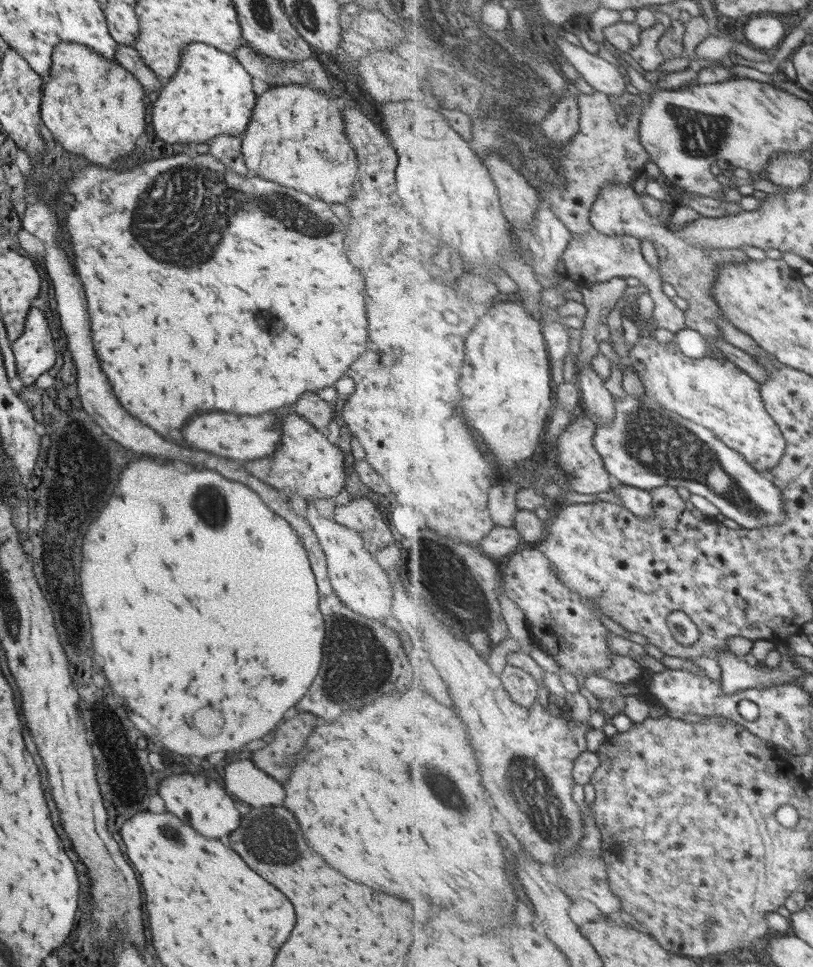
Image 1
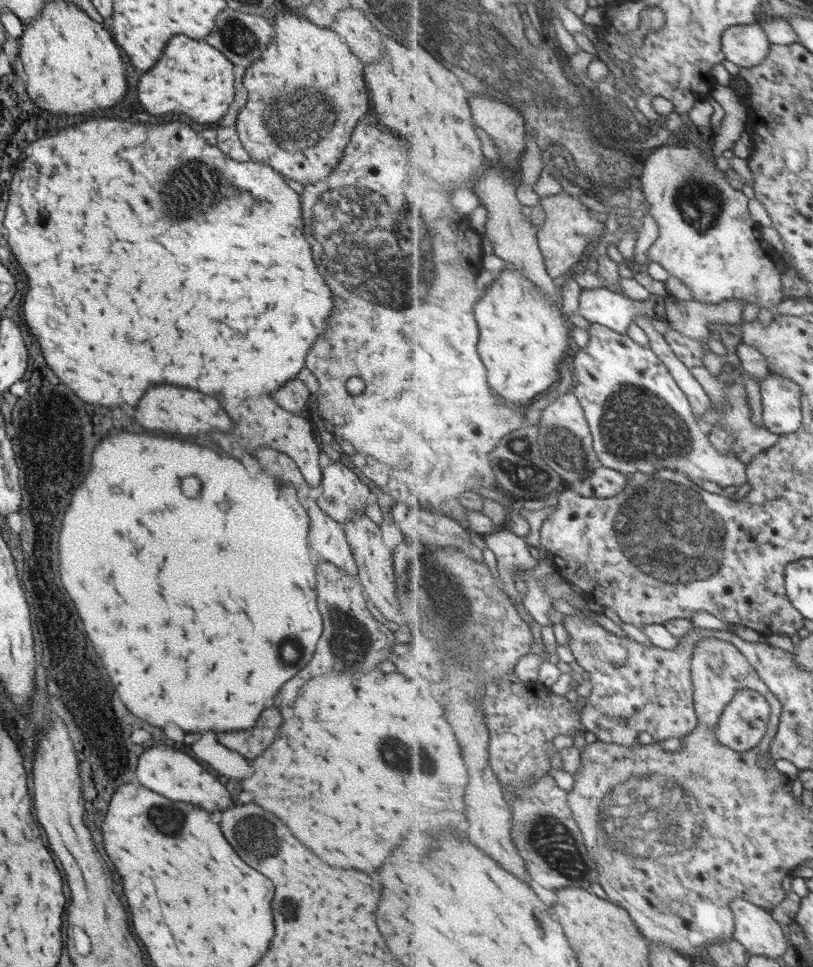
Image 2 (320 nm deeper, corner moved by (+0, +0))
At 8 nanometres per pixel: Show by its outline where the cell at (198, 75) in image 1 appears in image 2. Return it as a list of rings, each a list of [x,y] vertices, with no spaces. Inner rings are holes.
[[[187,36],[169,38],[163,54],[137,82],[137,100],[153,116],[187,116],[198,124],[218,121],[233,102],[231,62],[219,50]]]

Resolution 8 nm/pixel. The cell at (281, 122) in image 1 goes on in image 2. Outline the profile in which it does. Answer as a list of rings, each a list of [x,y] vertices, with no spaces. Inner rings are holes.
[[[277,3],[275,14],[269,19],[272,25],[272,37],[267,46],[261,52],[261,56],[251,62],[244,70],[241,86],[245,88],[246,101],[243,108],[236,116],[235,126],[238,139],[242,147],[248,152],[251,160],[255,162],[267,163],[271,169],[279,173],[283,178],[287,177],[302,185],[322,181],[326,179],[339,162],[343,149],[349,140],[351,131],[355,126],[355,122],[359,118],[363,118],[363,114],[367,114],[367,86],[363,82],[363,64],[359,58],[350,51],[350,48],[339,38],[338,34],[329,27],[320,27],[305,17],[296,16],[291,12],[291,8],[285,7],[281,3]]]

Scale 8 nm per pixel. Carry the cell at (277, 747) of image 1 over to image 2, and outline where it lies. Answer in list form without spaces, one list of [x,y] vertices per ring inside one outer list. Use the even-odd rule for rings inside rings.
[[[267,708],[259,714],[255,726],[251,730],[235,730],[235,732],[217,732],[217,742],[229,750],[239,752],[241,756],[253,760],[267,744],[277,736],[281,724],[281,716],[275,708]]]

